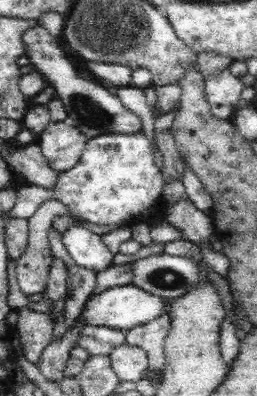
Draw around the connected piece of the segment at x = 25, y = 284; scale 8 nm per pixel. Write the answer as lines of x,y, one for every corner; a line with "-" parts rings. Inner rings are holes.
51,199
45,201
38,207
36,213
27,219
29,227
28,245
24,255
20,257
20,259
17,259
16,264
17,282
20,290
22,290
22,293
26,294
26,296
42,293
46,287
50,263
52,263
53,259
50,244
48,243
48,229
50,229
52,219
54,219
56,215
68,215
68,206
64,205
61,201

